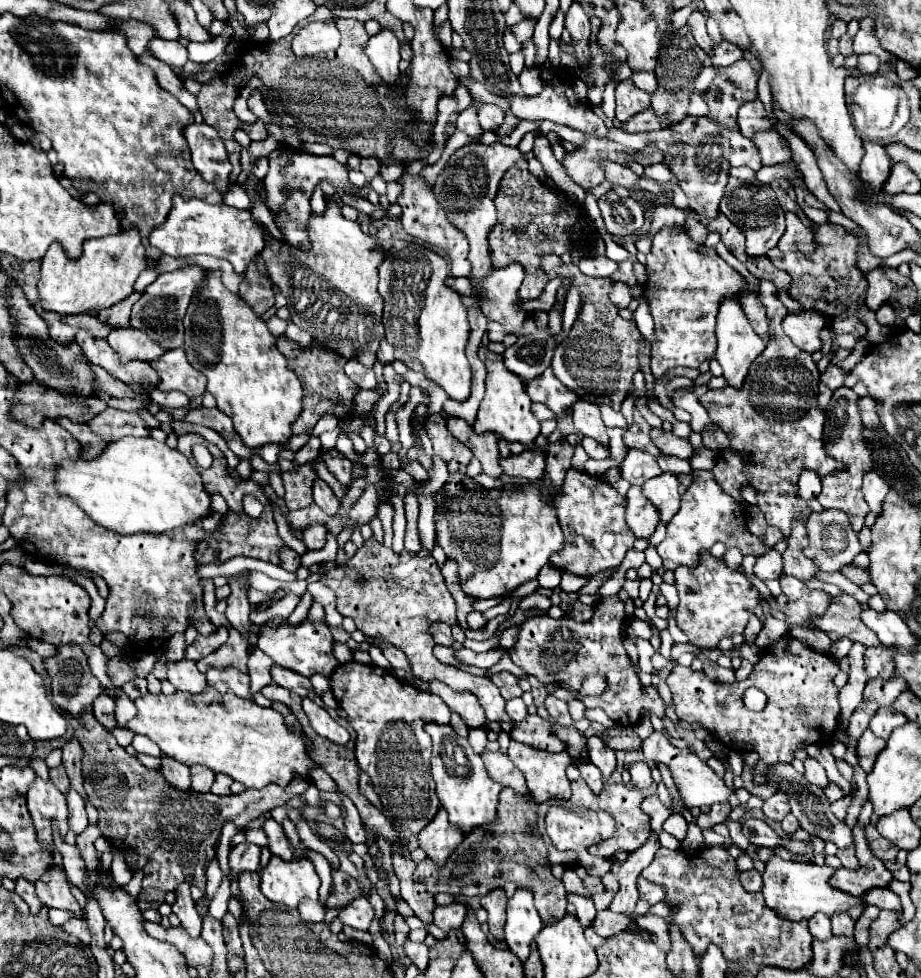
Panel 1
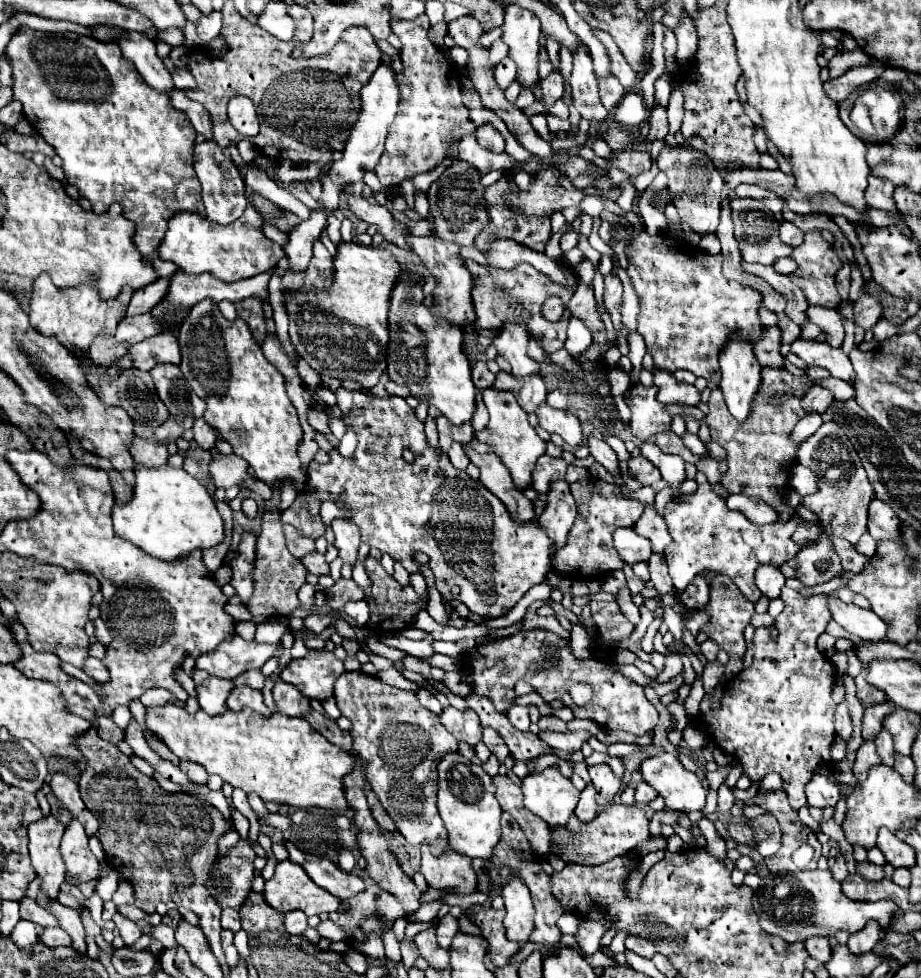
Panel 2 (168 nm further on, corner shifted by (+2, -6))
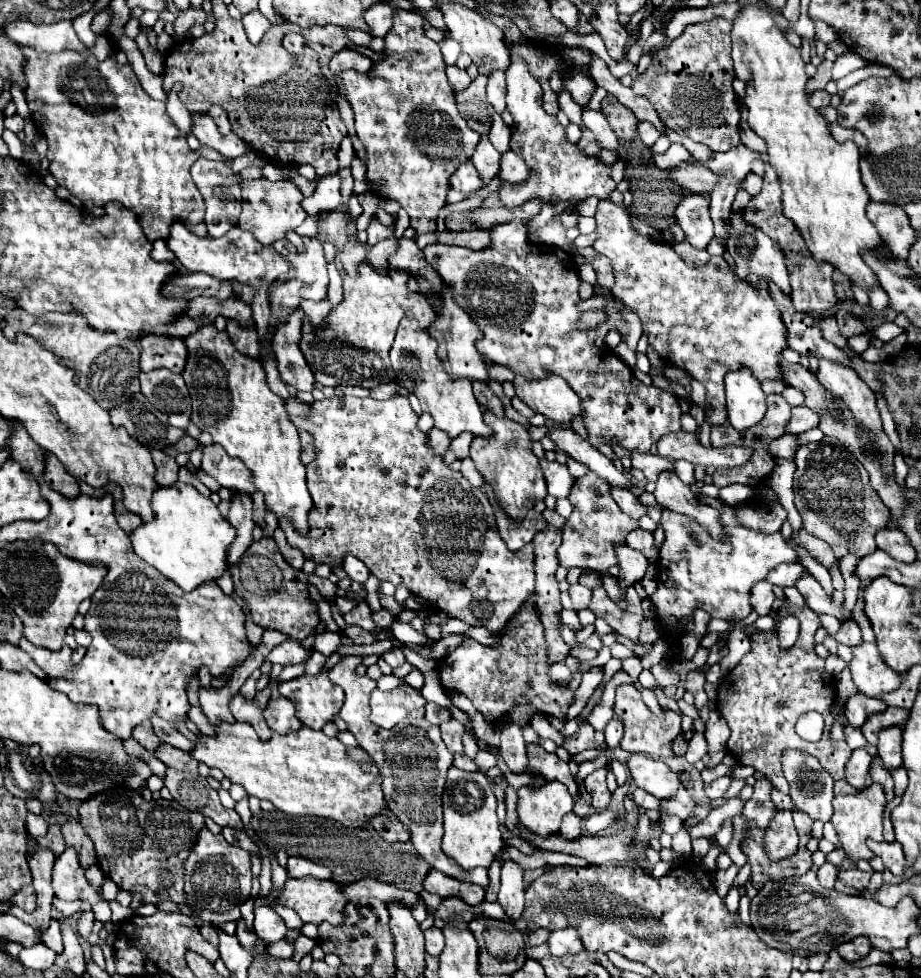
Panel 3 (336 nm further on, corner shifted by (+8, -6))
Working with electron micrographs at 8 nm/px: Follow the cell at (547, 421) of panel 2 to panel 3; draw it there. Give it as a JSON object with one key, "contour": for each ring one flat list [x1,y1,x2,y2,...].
{"contour":[[551,427,547,435,555,441,557,449,571,455,575,461,587,465,591,471,595,471,601,479,605,479,613,487,631,489,633,485,625,477,625,471,619,471,611,459,607,459,601,451,597,451,589,441,585,441,581,435,577,435,573,429,565,427]]}

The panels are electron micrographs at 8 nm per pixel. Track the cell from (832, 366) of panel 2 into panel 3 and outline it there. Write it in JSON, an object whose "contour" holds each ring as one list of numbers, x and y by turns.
{"contour":[[817,357,817,361,819,361,819,369,817,369,815,375,817,375,819,383,821,383,827,391,831,391,833,395,843,397,845,403,849,405,849,409,853,411,855,419,875,435,875,441,877,441,877,449,879,449,879,453,887,455,887,465,883,465,883,469,885,469,887,473,891,473,891,471,893,471,893,455,895,455,895,449,893,449,889,437,887,437,885,431,883,431,881,417,879,417,879,411,877,411,877,407,875,407,875,393,873,393,873,391,871,391,871,389,869,389,861,379,859,379,859,375,857,375,851,367,839,365,839,363,835,363,835,361,827,361,827,359,823,359,823,357]]}

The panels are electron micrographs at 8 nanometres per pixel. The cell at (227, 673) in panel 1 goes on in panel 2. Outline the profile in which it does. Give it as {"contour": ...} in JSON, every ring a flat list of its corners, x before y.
{"contour":[[235,687,227,699,227,705,231,711,239,711,243,707,249,707,257,713,261,713,263,717,271,717,273,711,267,709,267,705,263,703,263,695,261,691,255,691,251,687]]}

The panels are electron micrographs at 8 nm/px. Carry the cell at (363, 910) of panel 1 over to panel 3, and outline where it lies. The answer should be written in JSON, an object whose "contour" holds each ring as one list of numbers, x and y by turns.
{"contour":[[299,935,299,939,295,941,295,961,301,961,301,957,305,955,305,953,309,953,313,947,317,945,317,939,311,939,311,937,305,937,305,935]]}

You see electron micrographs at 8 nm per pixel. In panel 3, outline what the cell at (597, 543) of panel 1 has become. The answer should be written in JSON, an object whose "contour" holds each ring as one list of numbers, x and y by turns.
{"contour":[[587,471,579,477,569,493,569,501,573,503,573,513,563,527,563,543,557,549,559,565,565,569,581,567,585,571,605,573,609,567,617,563,613,543,623,543,627,533,639,527,639,521,631,521,627,513,619,509,619,505,609,495,609,485,599,475]]}

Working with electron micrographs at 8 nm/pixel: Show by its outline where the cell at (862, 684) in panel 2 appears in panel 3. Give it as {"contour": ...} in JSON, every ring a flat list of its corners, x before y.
{"contour":[[857,691,845,703,845,717,847,717,847,721,851,725,861,727,865,723,865,719,867,719,869,713,877,713,877,711,885,711,885,709,887,709,887,705,883,701,871,699,871,697,867,697,867,695,863,695,863,693]]}

